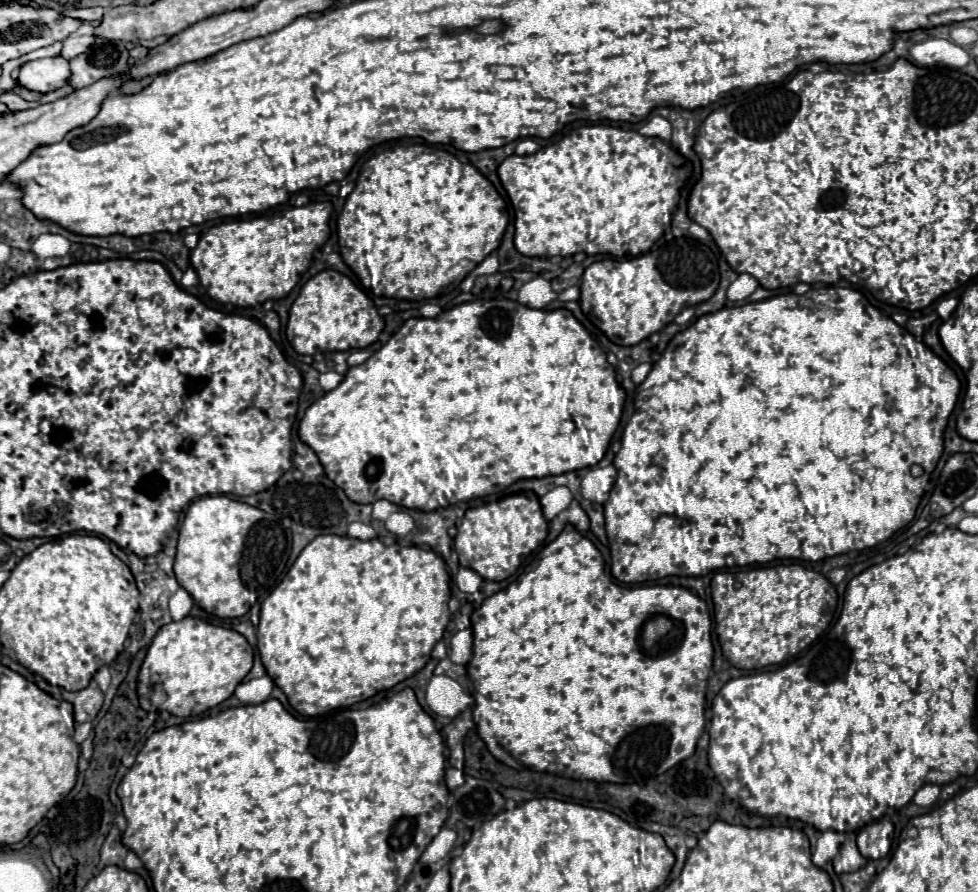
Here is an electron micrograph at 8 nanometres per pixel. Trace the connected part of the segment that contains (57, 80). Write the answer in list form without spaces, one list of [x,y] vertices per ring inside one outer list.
[[[61,56],[25,62],[19,72],[19,84],[39,94],[47,94],[57,88],[63,88],[69,78],[71,78],[69,60]]]

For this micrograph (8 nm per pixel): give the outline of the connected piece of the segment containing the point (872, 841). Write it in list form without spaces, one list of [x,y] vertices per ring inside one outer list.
[[[885,818],[867,824],[857,836],[859,852],[867,860],[879,860],[879,858],[887,856],[891,851],[893,831],[893,824],[889,820],[885,820]]]

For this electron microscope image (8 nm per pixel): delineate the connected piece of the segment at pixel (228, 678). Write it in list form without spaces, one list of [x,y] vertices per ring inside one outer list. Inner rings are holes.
[[[187,616],[163,626],[153,638],[139,672],[139,704],[145,710],[167,710],[181,718],[201,716],[205,710],[225,702],[249,674],[251,666],[253,650],[241,634]]]

